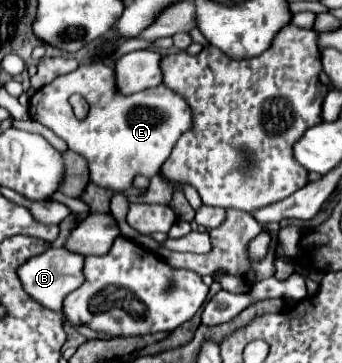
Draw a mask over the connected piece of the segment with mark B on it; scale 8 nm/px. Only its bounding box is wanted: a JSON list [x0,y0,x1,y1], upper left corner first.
[18,249,84,325]

